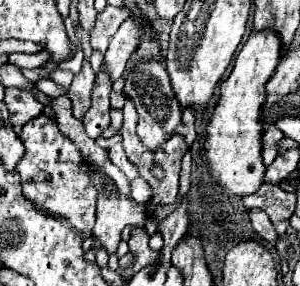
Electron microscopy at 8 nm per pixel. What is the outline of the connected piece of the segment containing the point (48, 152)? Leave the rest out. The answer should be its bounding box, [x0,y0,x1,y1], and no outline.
[17,113,99,233]

